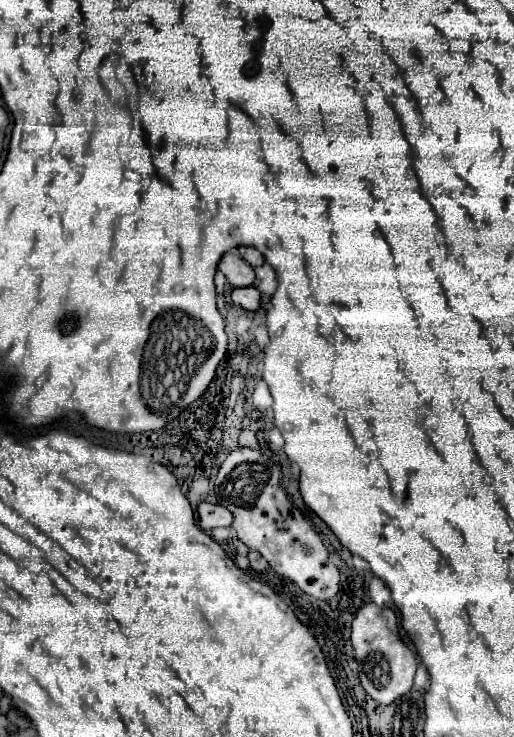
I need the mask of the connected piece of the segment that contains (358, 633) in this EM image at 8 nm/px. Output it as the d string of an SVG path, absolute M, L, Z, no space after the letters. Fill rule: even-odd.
M372 602L364 604L352 622L352 646L356 662L360 664L360 682L376 702L390 704L412 690L416 658L400 632L398 612L394 608L376 606Z

